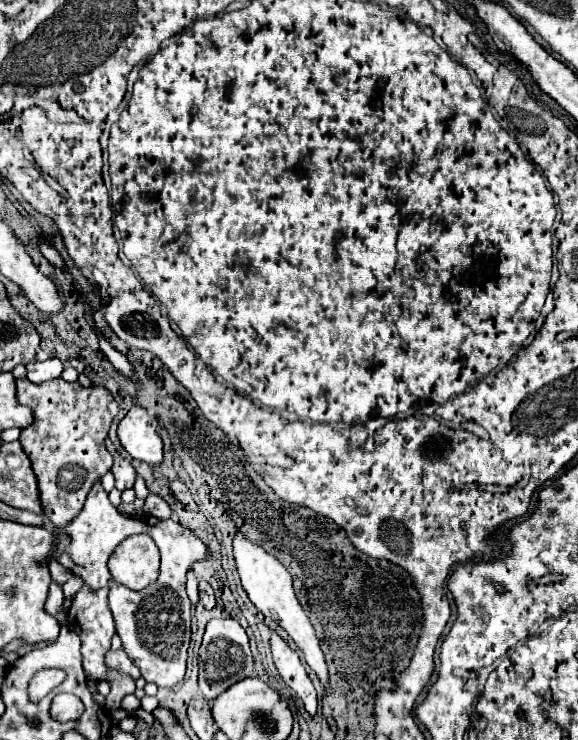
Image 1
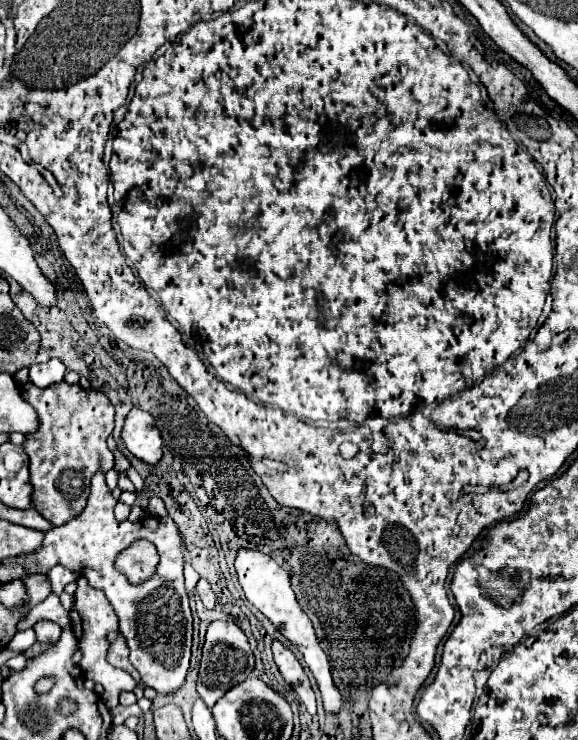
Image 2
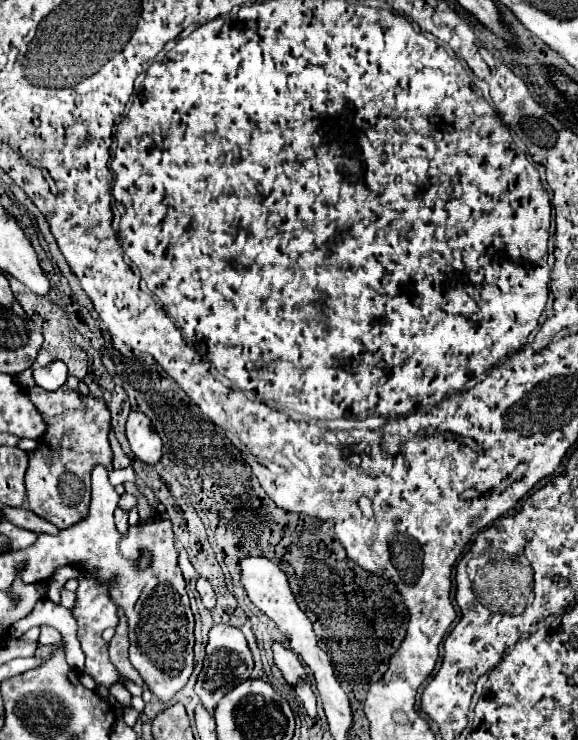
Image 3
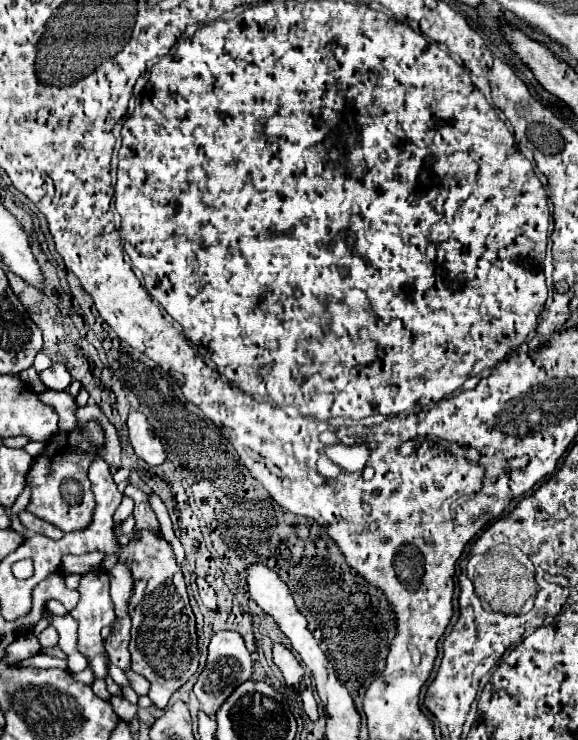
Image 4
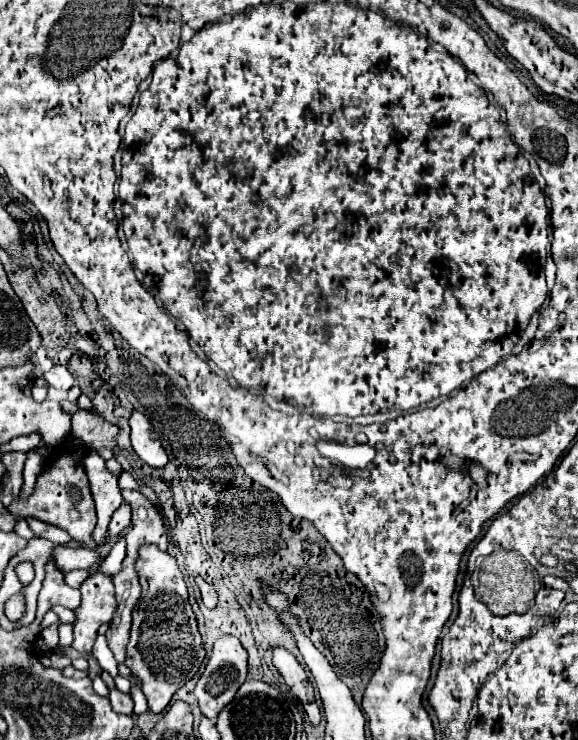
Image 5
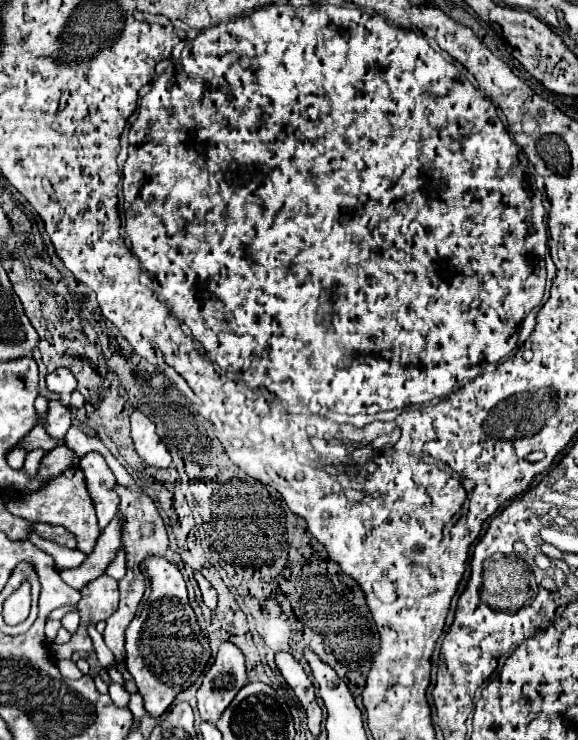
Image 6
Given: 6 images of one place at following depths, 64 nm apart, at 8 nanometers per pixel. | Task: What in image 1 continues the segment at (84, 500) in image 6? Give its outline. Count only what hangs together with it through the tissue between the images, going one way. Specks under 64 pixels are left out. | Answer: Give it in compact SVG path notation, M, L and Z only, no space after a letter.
M26 378L16 380L16 390L20 404L30 406L34 412L32 426L24 428L20 434L20 444L28 454L38 480L44 516L60 528L82 510L92 484L114 464L104 440L118 414L118 404L104 386L84 388L78 382L70 384L62 378L48 384L32 384Z

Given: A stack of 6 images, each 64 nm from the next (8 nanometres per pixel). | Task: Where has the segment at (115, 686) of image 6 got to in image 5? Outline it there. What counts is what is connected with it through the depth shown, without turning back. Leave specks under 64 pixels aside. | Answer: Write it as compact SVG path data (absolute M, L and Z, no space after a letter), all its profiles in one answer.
M112 688L110 690L110 702L112 702L112 708L116 708L116 712L122 712L122 714L132 714L132 698L124 692L120 692L118 688Z

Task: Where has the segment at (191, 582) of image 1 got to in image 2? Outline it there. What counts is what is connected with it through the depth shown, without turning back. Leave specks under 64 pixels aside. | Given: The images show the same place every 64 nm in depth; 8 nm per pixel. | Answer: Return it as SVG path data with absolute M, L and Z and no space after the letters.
M188 558L184 560L184 578L186 578L186 588L188 588L188 592L192 592L194 586L196 586L196 582L198 582L198 574L196 574L196 570L190 566Z

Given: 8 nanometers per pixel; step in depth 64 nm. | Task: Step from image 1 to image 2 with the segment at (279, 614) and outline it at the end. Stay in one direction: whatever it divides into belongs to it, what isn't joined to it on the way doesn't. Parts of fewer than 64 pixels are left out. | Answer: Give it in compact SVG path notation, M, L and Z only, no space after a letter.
M240 550L238 558L236 558L236 572L238 572L238 580L240 586L246 594L246 598L280 630L280 634L284 638L288 638L292 642L292 646L298 648L298 652L302 654L304 662L308 664L308 668L312 670L316 682L318 682L318 690L322 694L322 702L324 702L324 710L328 714L338 714L344 710L344 698L340 694L340 690L336 688L334 680L332 680L332 672L330 672L330 664L326 654L322 652L318 638L314 634L312 622L310 618L302 612L292 588L290 588L290 576L288 572L276 564L276 560L272 560L270 556L258 552L258 550Z

